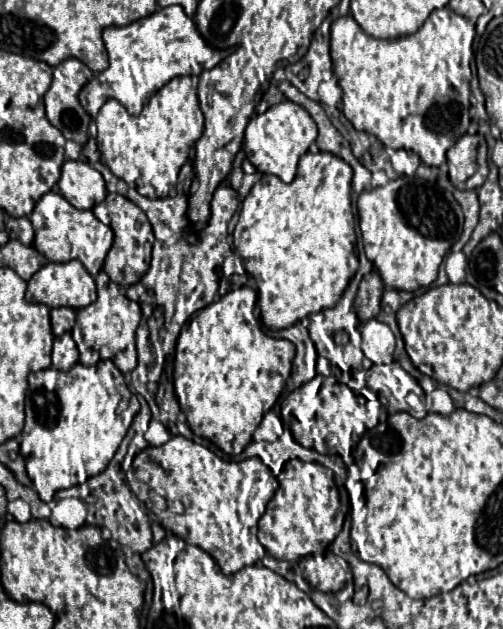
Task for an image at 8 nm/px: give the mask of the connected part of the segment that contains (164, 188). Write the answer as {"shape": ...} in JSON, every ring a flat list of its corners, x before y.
{"shape":[[178,76,150,98,140,116,128,114,118,100,108,100,96,116,96,126,98,150,110,172,142,196,168,198,176,196,178,172,202,136,204,116,190,76]]}

